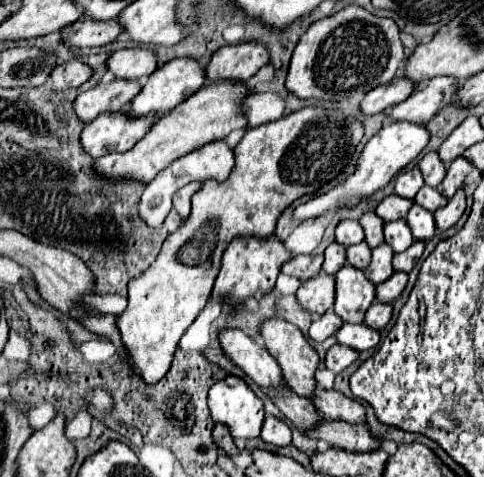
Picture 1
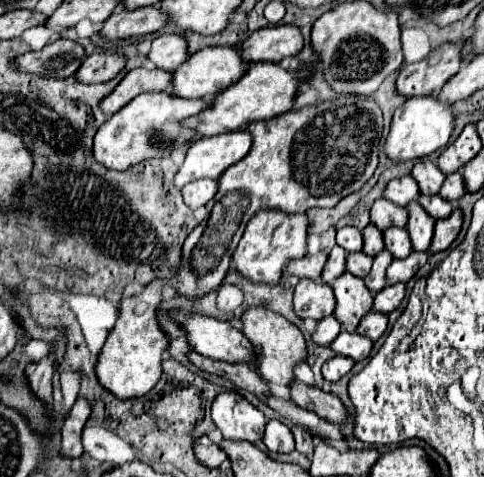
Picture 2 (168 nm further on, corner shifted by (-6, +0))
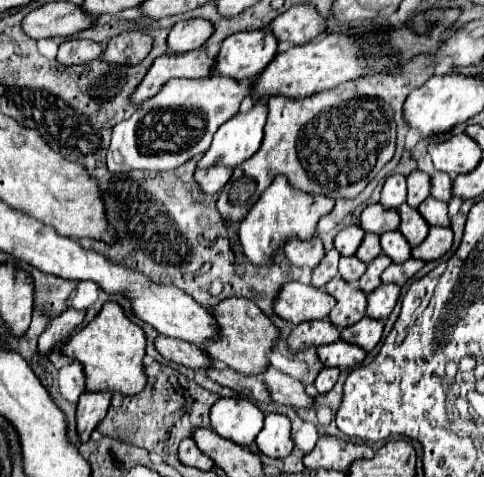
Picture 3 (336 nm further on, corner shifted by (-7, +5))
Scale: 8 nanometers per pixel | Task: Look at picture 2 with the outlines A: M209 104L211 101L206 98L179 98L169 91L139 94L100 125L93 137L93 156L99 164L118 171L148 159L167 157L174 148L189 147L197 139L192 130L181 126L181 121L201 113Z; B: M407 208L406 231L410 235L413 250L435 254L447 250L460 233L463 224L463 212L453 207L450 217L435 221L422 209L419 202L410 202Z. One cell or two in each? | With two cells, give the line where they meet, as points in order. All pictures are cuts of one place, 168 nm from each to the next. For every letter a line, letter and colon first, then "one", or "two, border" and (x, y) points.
A: one
B: two, border (436, 221), (429, 243), (429, 251)

